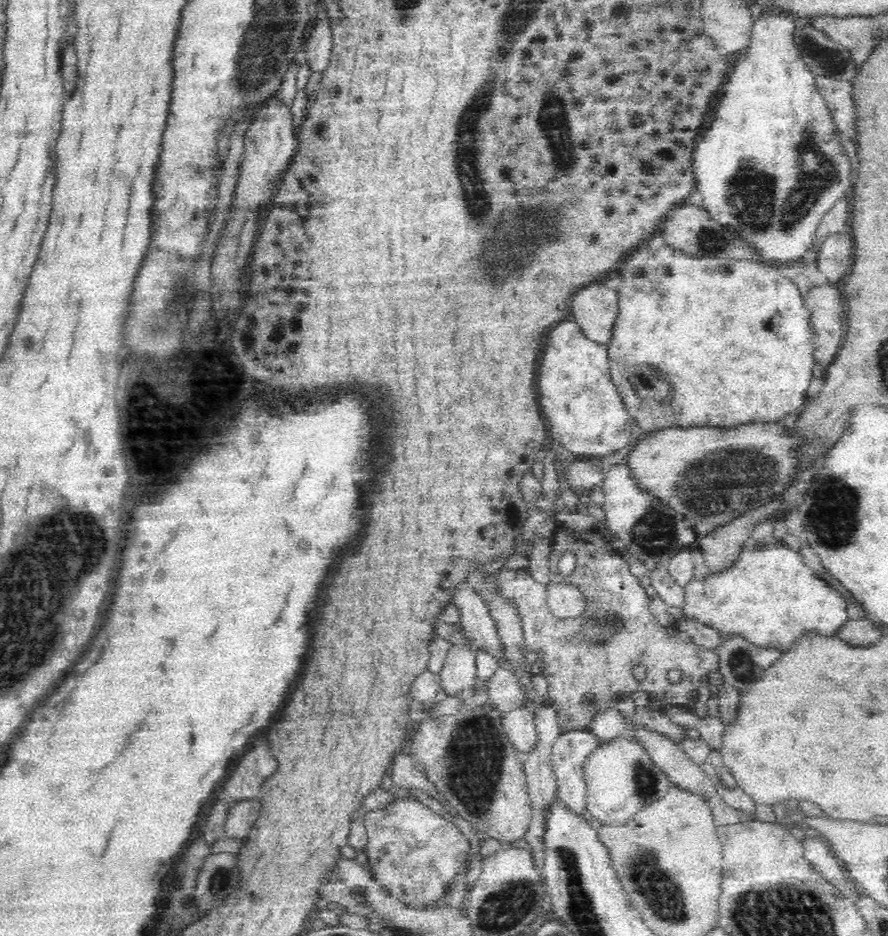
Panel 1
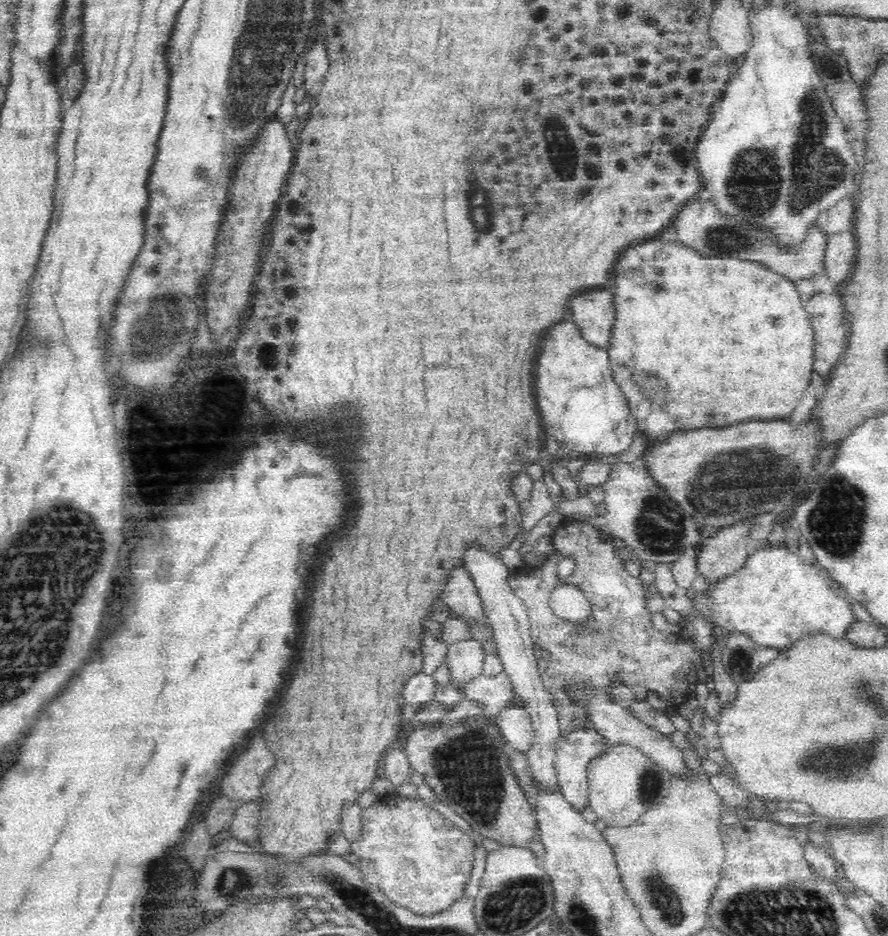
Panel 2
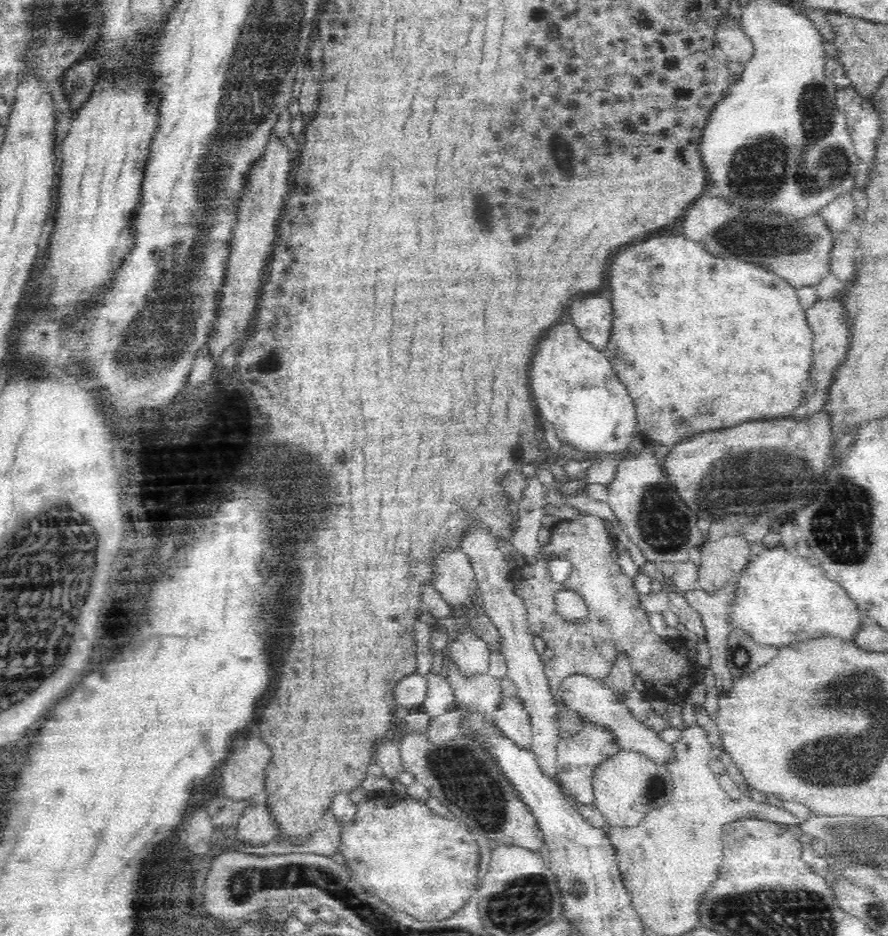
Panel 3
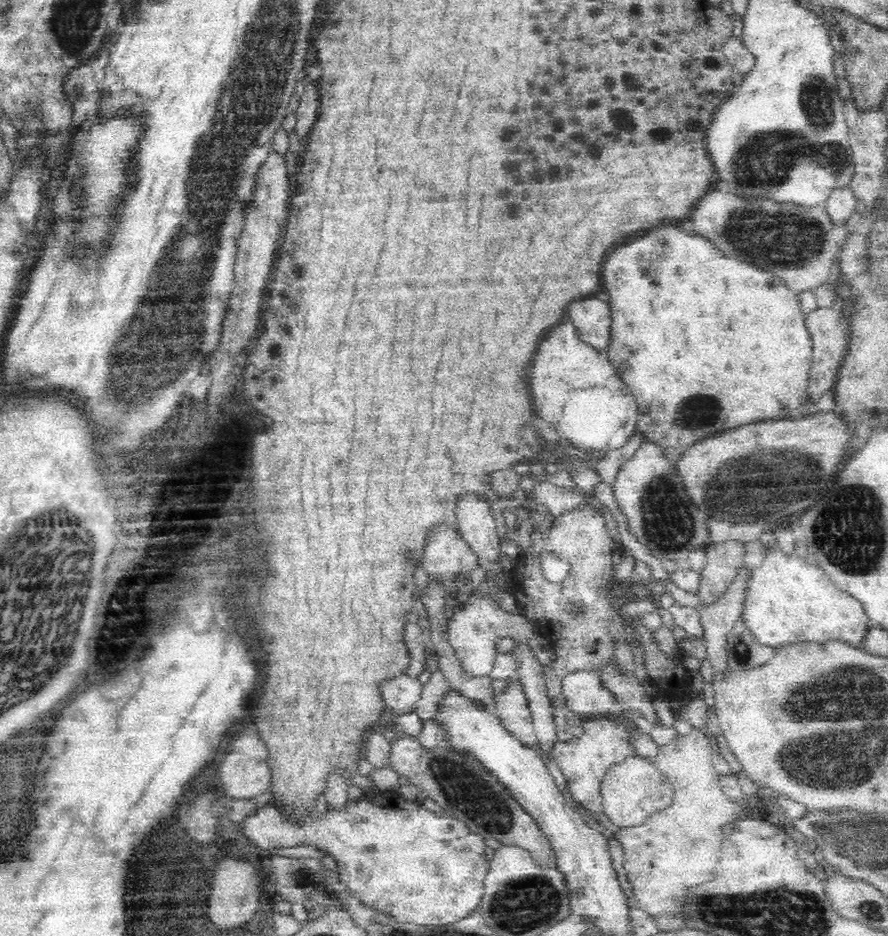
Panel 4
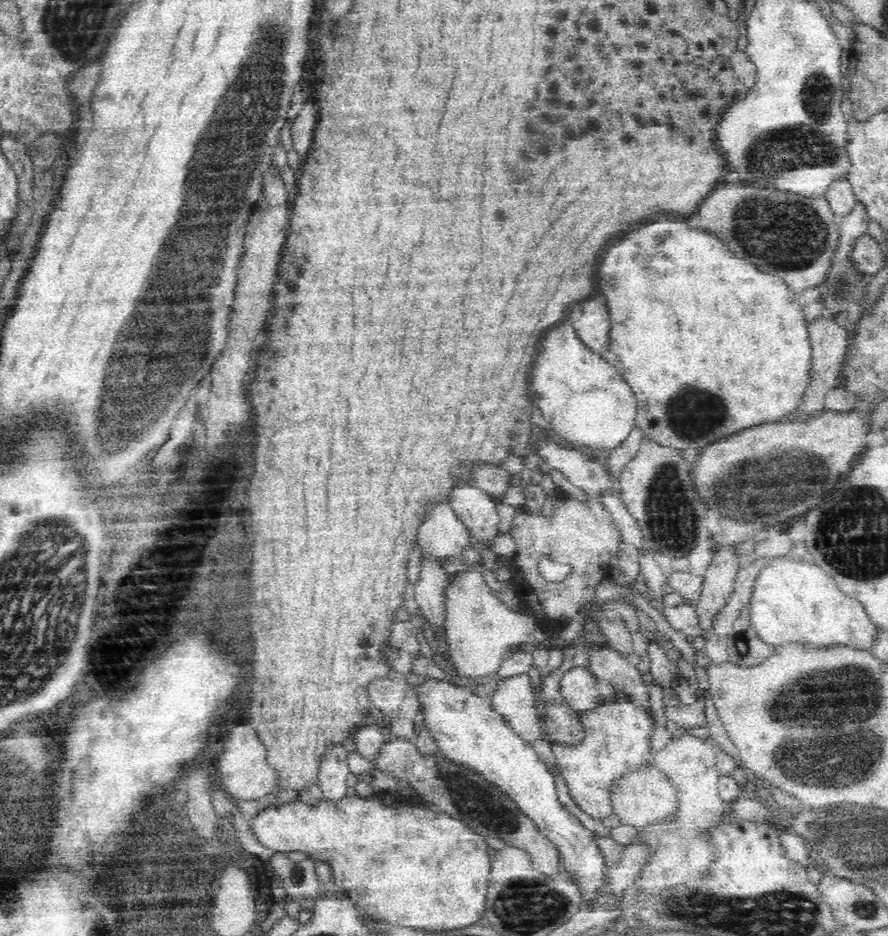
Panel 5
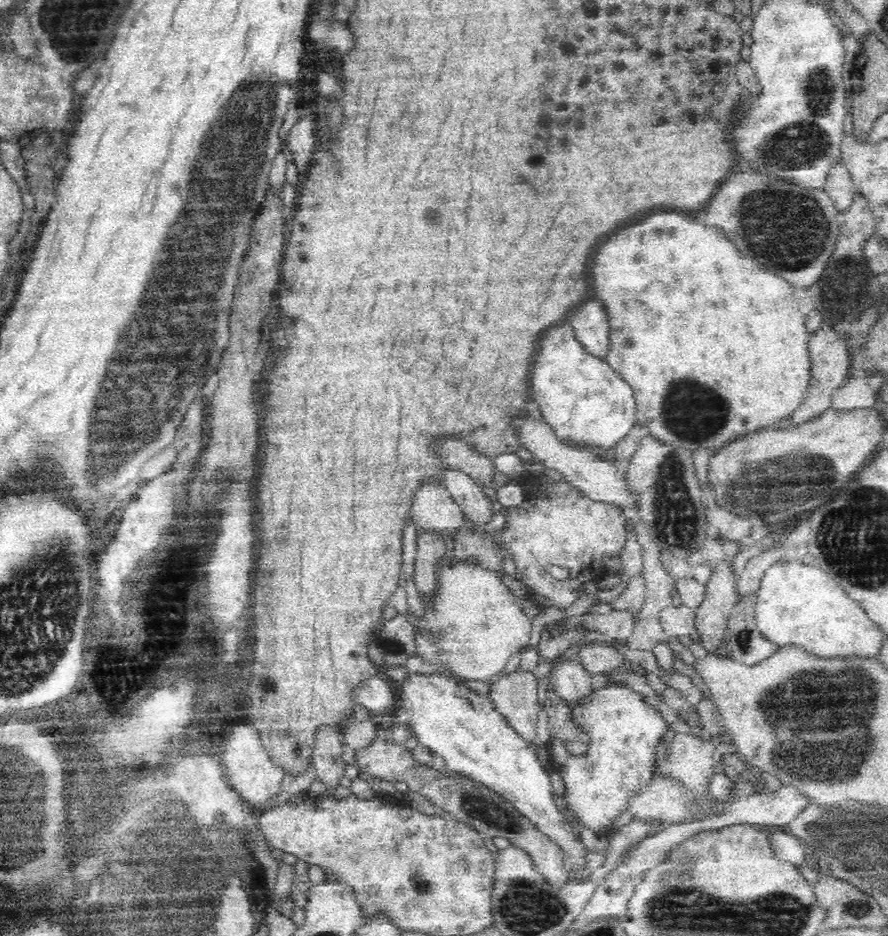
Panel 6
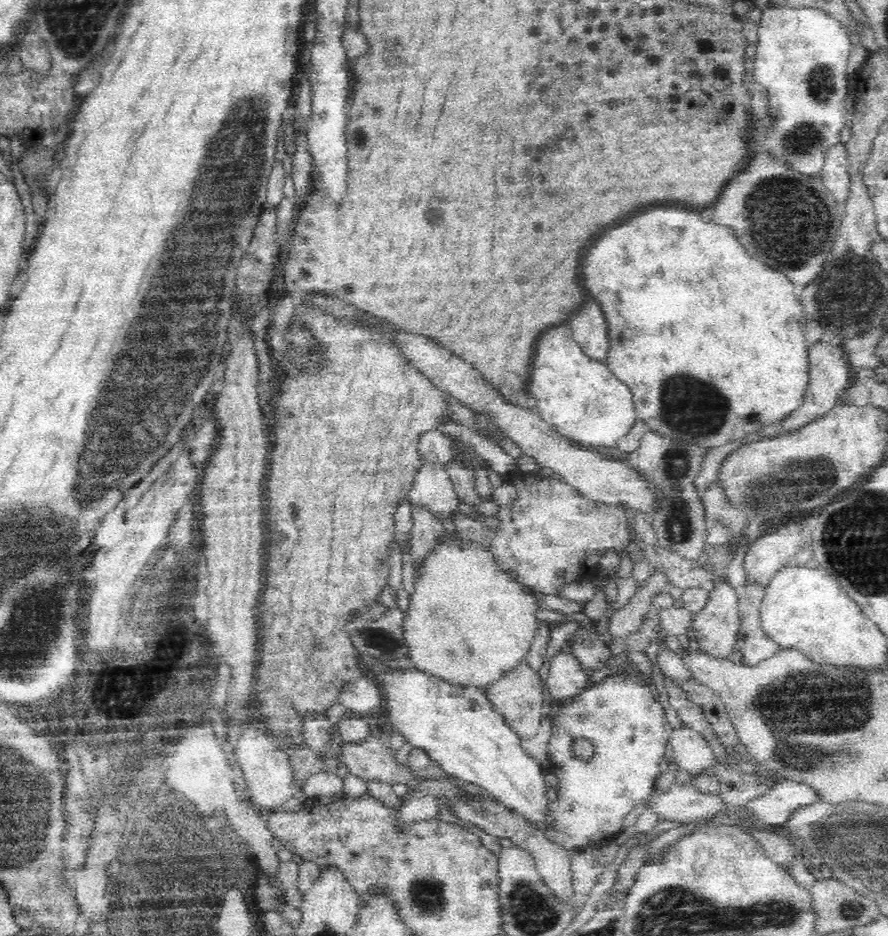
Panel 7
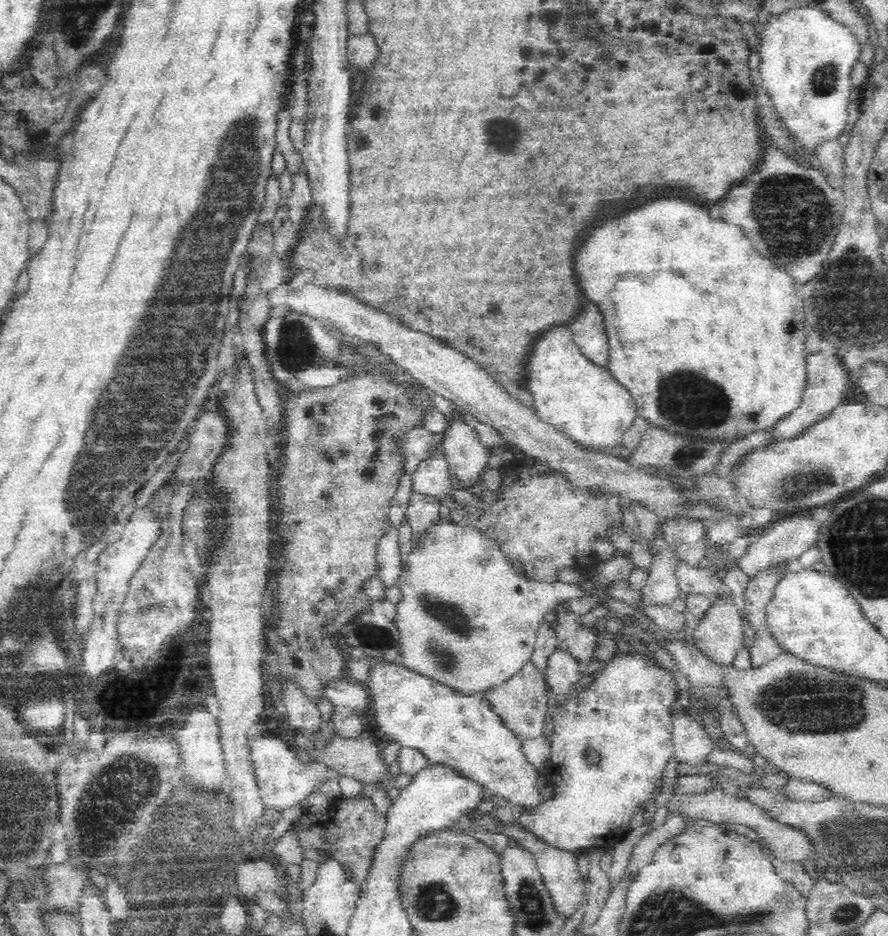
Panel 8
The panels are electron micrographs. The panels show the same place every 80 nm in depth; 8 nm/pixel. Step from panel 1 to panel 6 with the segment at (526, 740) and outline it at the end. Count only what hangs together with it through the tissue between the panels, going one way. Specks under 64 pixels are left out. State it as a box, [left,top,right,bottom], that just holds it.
[489,670,538,743]

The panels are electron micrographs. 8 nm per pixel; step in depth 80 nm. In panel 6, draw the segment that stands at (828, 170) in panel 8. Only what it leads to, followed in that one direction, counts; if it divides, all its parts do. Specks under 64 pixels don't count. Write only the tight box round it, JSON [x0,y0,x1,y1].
[825,162,857,216]

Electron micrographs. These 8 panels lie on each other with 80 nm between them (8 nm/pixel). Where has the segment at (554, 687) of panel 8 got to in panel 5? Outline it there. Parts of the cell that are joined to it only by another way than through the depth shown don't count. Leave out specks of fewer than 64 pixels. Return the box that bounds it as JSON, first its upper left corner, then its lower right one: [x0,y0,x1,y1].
[560,667,609,714]

